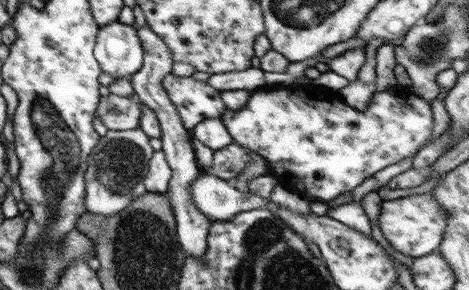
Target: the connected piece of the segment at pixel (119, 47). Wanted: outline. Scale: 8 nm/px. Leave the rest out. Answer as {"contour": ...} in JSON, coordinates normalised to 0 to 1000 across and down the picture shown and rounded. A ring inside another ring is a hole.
{"contour":[[[254,69],[215,86],[200,159],[200,197],[217,248],[241,269],[267,269],[307,228],[305,145],[288,97]]]}

